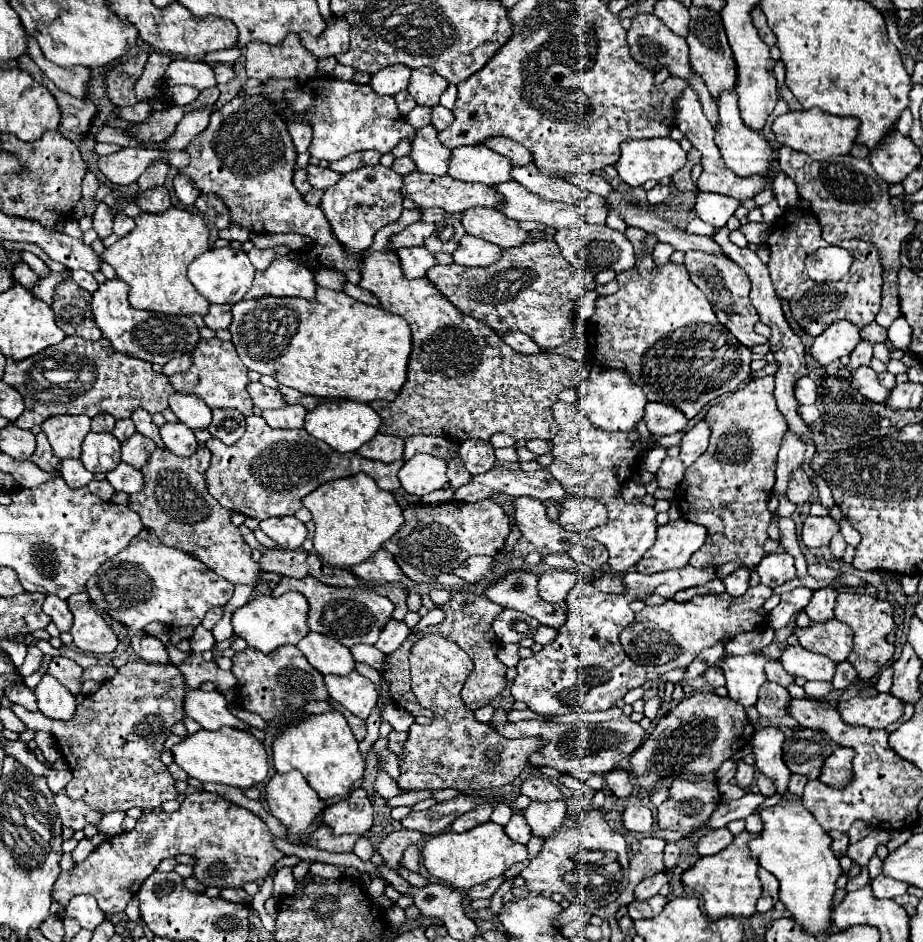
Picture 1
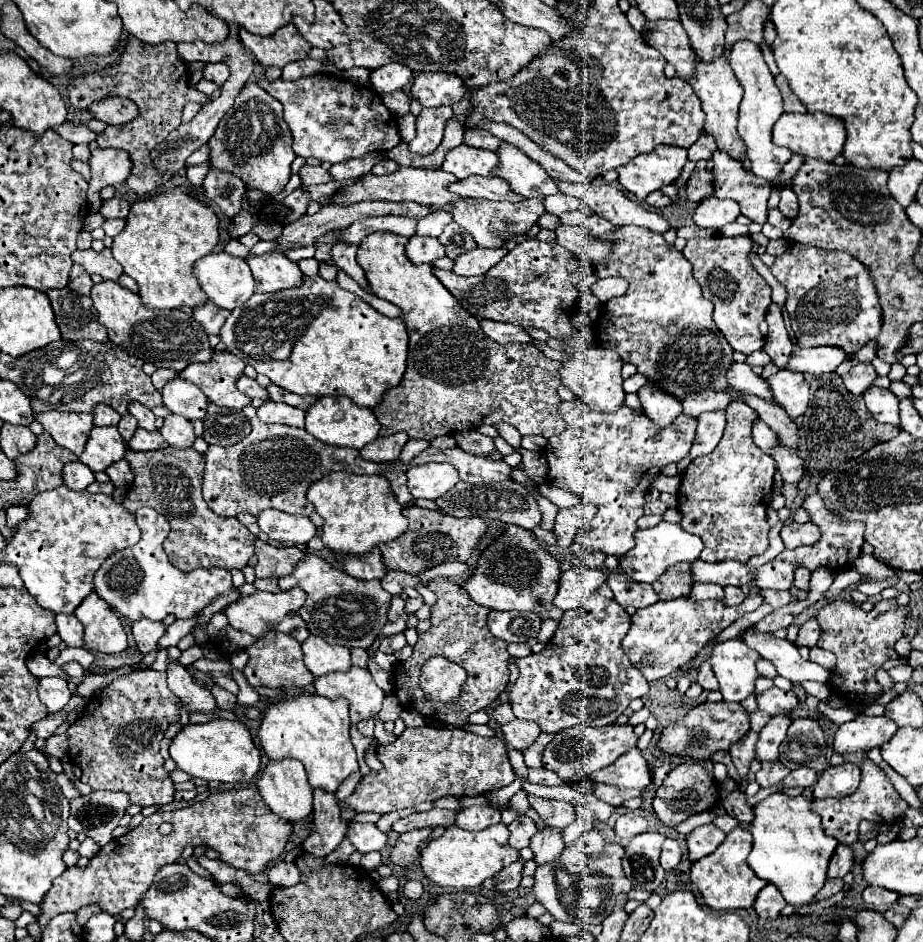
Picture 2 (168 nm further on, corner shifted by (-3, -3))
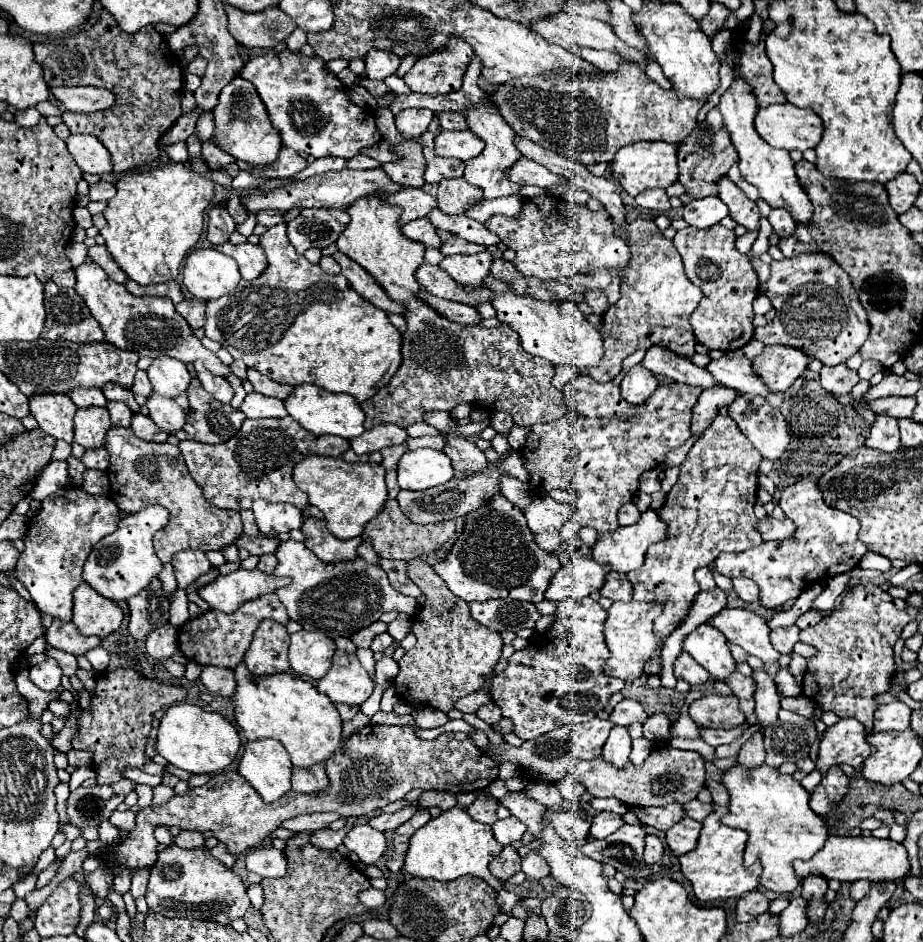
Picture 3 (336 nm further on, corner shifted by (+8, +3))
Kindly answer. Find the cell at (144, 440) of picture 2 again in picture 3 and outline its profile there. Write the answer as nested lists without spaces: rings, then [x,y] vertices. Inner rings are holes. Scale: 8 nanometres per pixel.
[[[140,412],[134,414],[134,418],[132,418],[132,430],[134,430],[134,434],[136,434],[138,438],[148,440],[148,442],[166,442],[166,438],[168,438],[168,432],[160,430],[160,428],[152,422],[150,416],[144,416],[144,414],[140,414]]]

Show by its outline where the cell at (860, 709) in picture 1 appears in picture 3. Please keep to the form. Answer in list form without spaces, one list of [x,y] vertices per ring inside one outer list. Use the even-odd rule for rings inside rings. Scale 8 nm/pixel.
[[[842,718],[838,724],[830,726],[820,742],[816,768],[824,776],[832,766],[848,764],[854,770],[864,764],[872,754],[872,746],[866,742],[864,726],[852,718]]]

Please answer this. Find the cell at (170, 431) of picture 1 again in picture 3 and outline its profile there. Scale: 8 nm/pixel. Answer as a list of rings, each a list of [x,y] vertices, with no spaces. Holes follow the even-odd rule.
[[[152,392],[148,396],[148,402],[146,402],[148,410],[150,410],[150,418],[162,428],[162,430],[168,430],[168,434],[174,434],[176,430],[180,430],[180,426],[184,426],[184,410],[172,400],[172,398],[166,398],[166,396],[160,396],[156,392]]]

